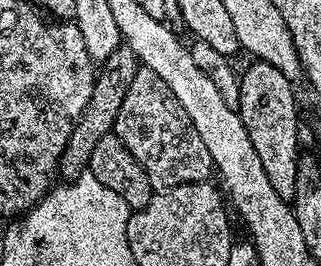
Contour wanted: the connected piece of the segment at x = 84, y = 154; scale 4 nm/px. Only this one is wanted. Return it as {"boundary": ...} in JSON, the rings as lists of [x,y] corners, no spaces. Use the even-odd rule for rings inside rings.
{"boundary":[[[120,44],[113,55],[109,55],[101,63],[101,68],[96,72],[93,83],[93,95],[89,95],[89,103],[79,120],[75,122],[75,130],[69,135],[65,143],[65,151],[59,159],[58,172],[68,173],[68,178],[74,179],[87,169],[89,159],[93,155],[93,147],[97,147],[97,139],[115,128],[117,111],[121,111],[121,103],[125,99],[125,91],[129,91],[129,83],[133,83],[133,75],[141,68],[137,55],[127,44]]]}

